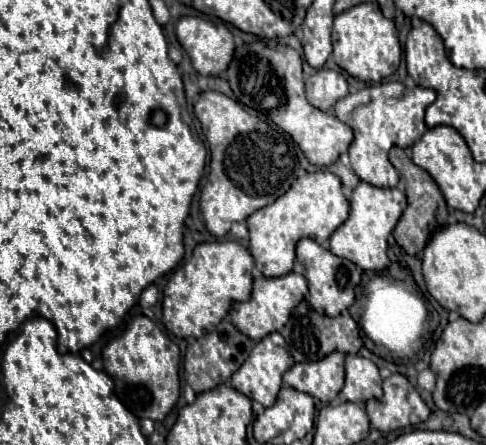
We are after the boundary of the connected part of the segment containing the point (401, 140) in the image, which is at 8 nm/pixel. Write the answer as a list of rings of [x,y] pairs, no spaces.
[[[381,81],[366,85],[356,94],[348,94],[344,100],[336,102],[336,118],[354,130],[354,142],[348,156],[360,180],[378,188],[394,188],[398,184],[398,172],[390,164],[388,152],[392,146],[410,148],[420,138],[418,124],[424,122],[424,112],[434,100],[436,92],[432,88],[408,88],[402,82]]]

